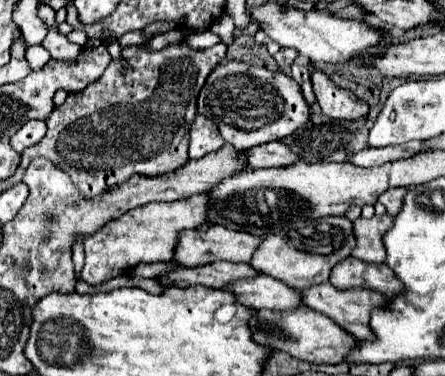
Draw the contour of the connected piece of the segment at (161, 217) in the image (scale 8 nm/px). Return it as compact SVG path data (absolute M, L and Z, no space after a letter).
M194 194L176 202L166 202L166 204L146 204L142 208L134 208L126 214L122 214L116 220L110 220L108 224L104 224L98 232L86 236L84 242L84 266L80 272L80 278L90 284L90 286L100 286L116 276L122 276L124 272L136 268L138 264L152 264L152 262L170 262L172 256L170 252L174 252L174 236L178 236L178 232L186 230L186 228L198 228L200 224L204 224L204 212L206 212L206 198L204 194Z

